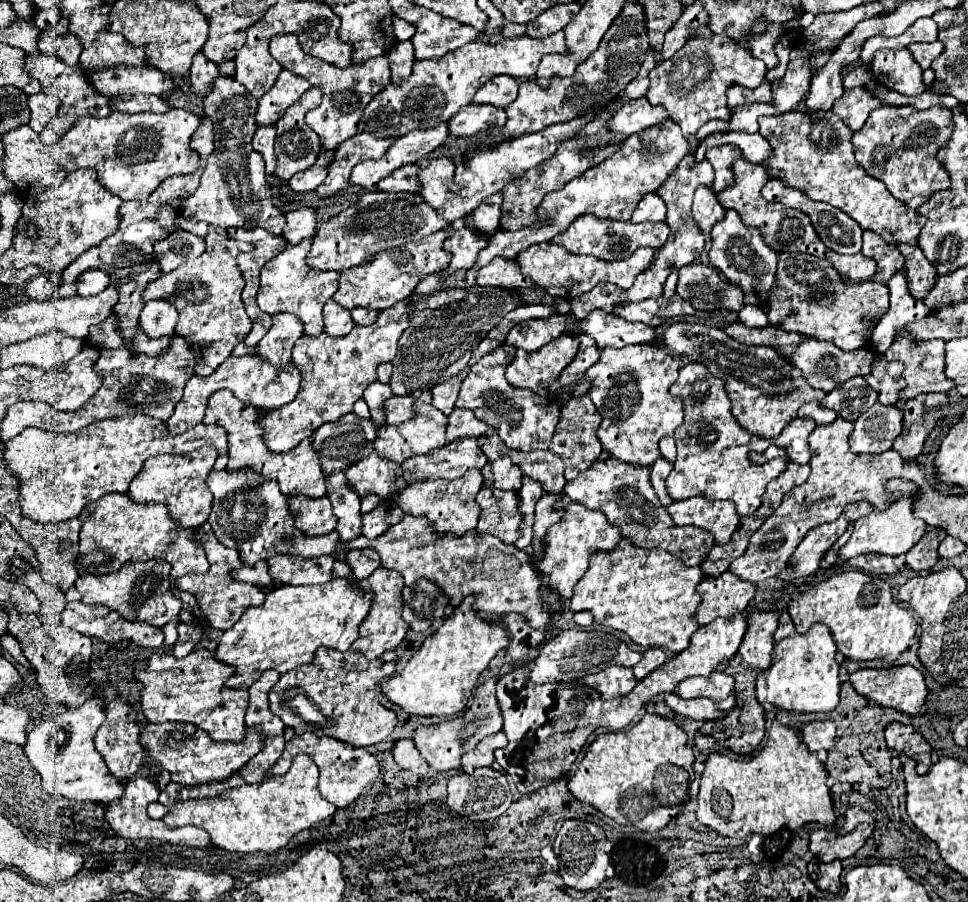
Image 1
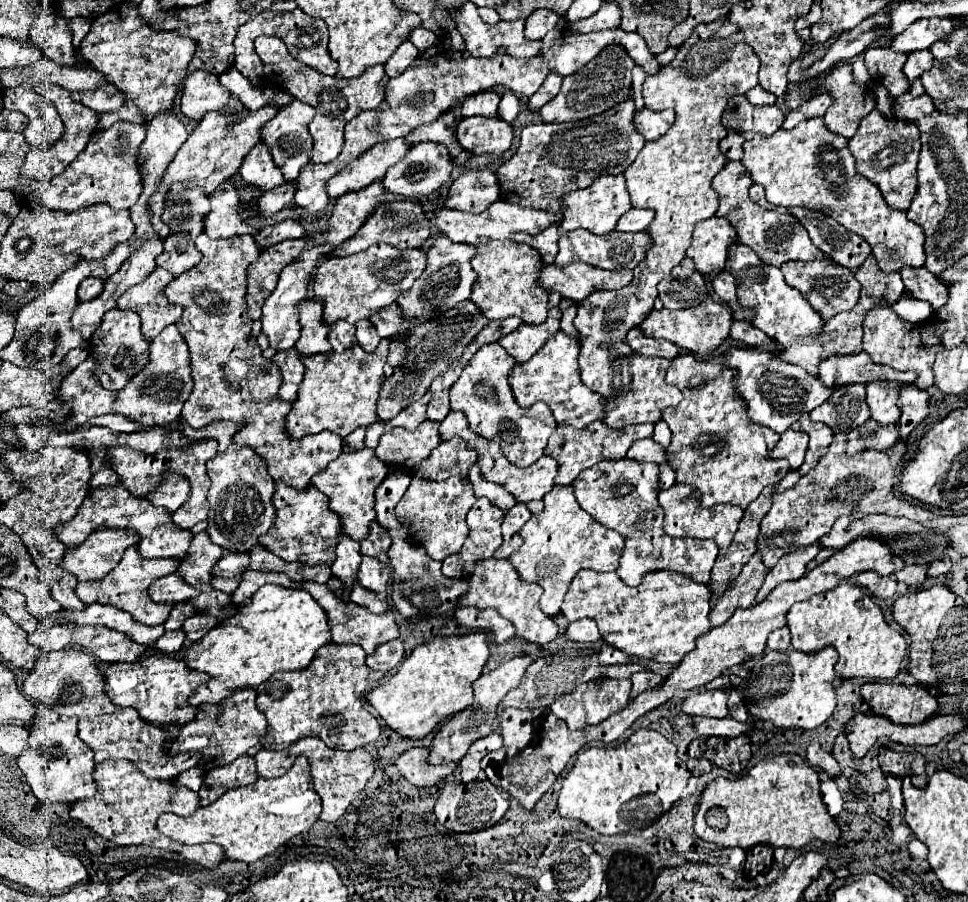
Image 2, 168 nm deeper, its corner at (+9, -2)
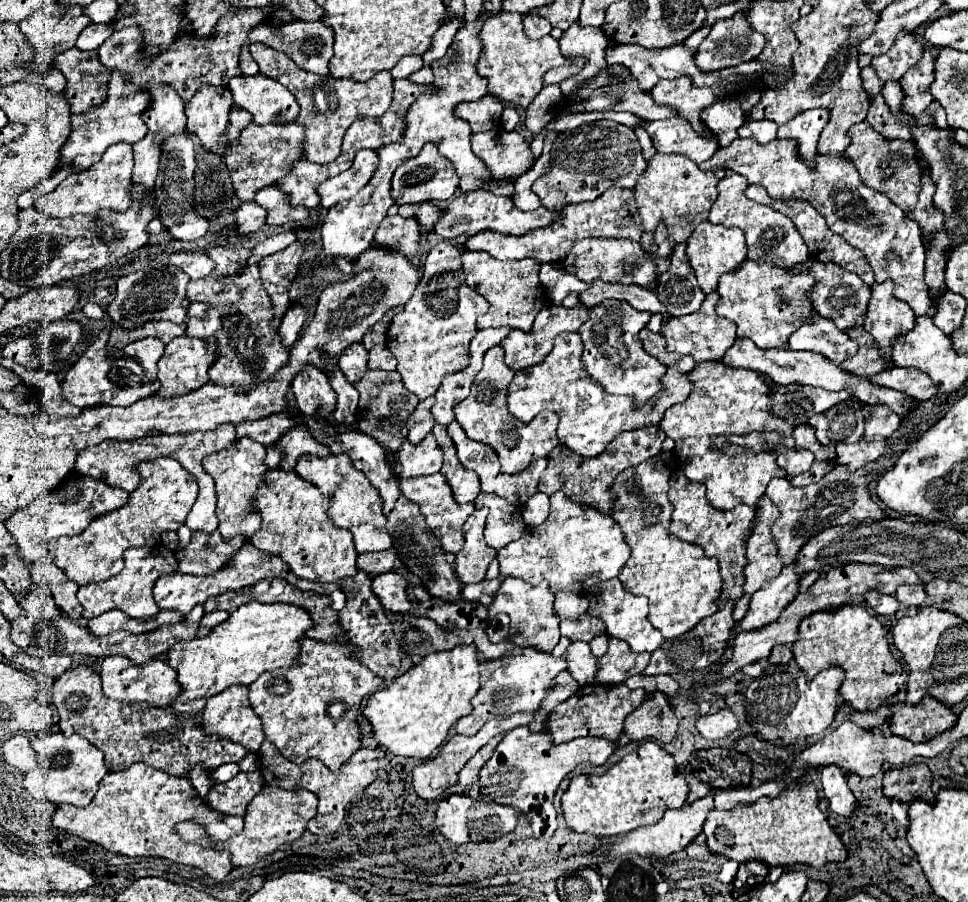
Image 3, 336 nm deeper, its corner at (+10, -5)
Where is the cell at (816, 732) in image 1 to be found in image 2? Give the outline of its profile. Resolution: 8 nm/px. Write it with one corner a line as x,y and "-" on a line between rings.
817,742
809,744
809,748
807,748
807,760
809,760
811,766
825,770
829,774
829,778
837,778
841,774
841,768
839,768
837,760
831,754
823,752

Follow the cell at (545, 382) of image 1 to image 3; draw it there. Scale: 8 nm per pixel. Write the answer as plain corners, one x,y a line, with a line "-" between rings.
562,333
554,339
552,351
546,355
546,359
538,365
526,367
518,371
508,387
508,409
514,413
520,421
528,423
534,419
536,413
548,409
554,411
560,417
558,423
558,439
562,445
570,447
578,455
600,455
610,439
622,431
638,429
644,425
658,425
658,419
662,419
664,411
670,405
686,401
686,397
692,391
692,383
686,379
684,373
678,369
668,369
662,377
662,385
666,387
666,395
654,399
654,403
648,403
642,409
632,407
630,399
608,395
594,383
592,379
586,379
586,371
582,371
580,363
582,355
582,341
578,333

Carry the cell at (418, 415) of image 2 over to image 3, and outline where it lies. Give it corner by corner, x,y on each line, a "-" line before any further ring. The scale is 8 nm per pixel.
434,397
426,399
426,401
420,401
416,411
410,413
408,421
406,421
406,427
408,427
408,439
412,443
418,443
420,439
424,439
426,433
432,431
434,427
434,419
430,419
430,407
434,405

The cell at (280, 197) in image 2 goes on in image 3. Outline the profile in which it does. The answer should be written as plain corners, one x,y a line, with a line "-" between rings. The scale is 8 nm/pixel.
254,201
242,203
236,211
236,227
240,235
252,233
256,229
260,229
266,223
266,209
256,205

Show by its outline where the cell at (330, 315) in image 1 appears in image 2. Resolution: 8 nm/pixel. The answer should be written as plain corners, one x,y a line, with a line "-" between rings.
339,320
337,324
329,326
329,342
335,352
343,352
347,348
355,346
355,326

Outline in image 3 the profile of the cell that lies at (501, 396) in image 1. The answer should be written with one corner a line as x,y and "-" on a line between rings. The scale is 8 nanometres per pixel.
496,345
486,351
484,365
474,377
470,395
454,407
456,421
462,425
466,435
474,441
490,445
498,453
504,473
524,471
534,459
546,457
558,445
558,437
556,437
558,415
554,415
552,411
542,411
530,423
524,423
510,413
510,409
506,407
506,397
512,379
514,379
514,371
510,371
510,367
504,363
502,347

